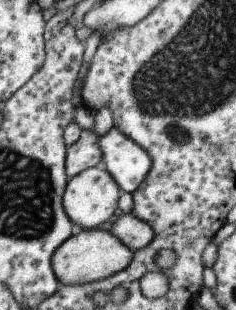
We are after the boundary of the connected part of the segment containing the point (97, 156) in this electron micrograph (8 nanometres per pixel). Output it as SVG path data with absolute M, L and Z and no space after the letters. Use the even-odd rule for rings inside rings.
M84 130L80 138L67 147L65 156L65 174L68 179L74 178L83 170L101 166L102 150L98 146L98 138L94 132Z

